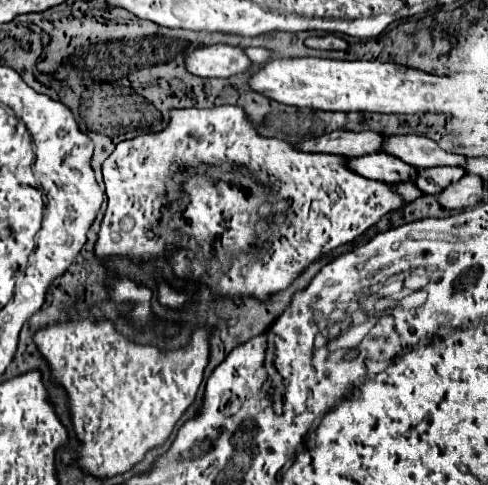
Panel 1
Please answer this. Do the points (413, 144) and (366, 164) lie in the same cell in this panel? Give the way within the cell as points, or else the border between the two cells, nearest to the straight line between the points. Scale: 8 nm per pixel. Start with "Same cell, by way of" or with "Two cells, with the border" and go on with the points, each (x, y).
Two cells, with the border (380, 152), (393, 155), (393, 157), (401, 159), (407, 165), (412, 165), (418, 169)

